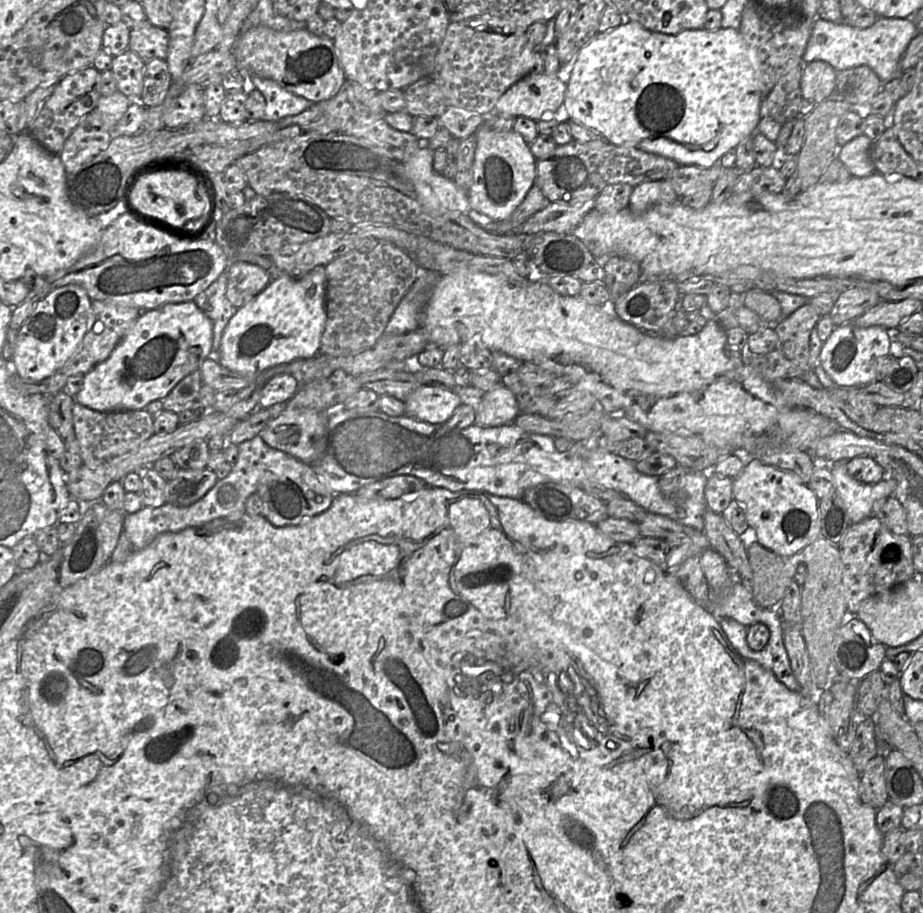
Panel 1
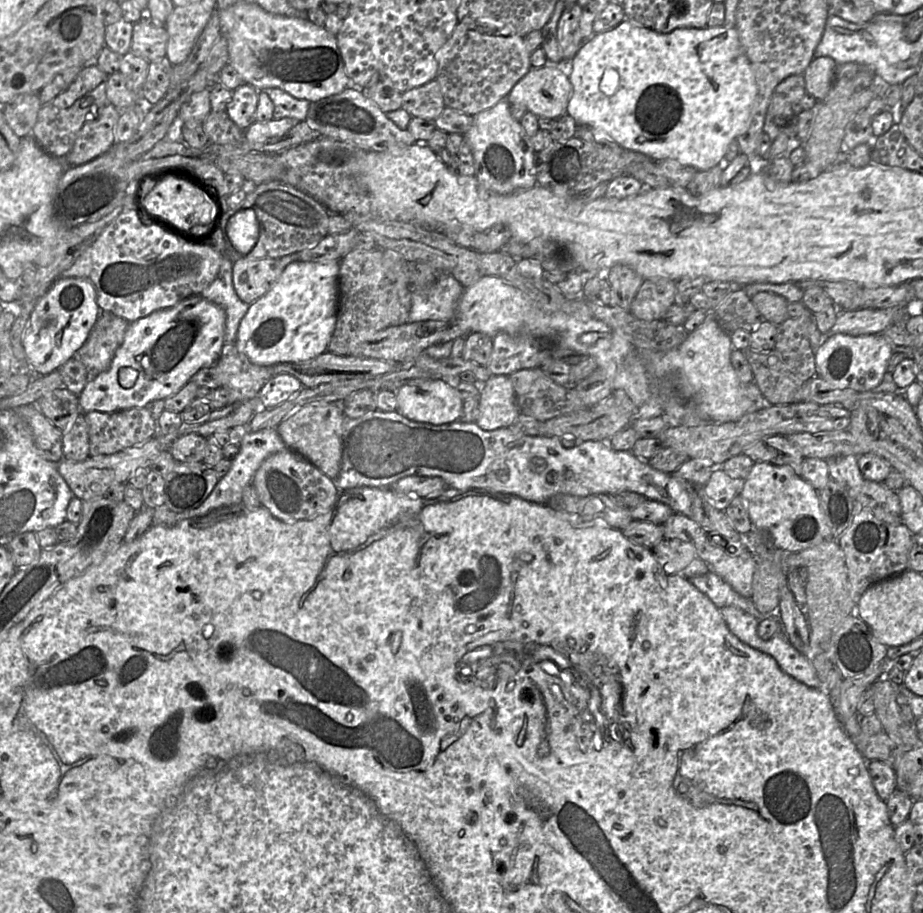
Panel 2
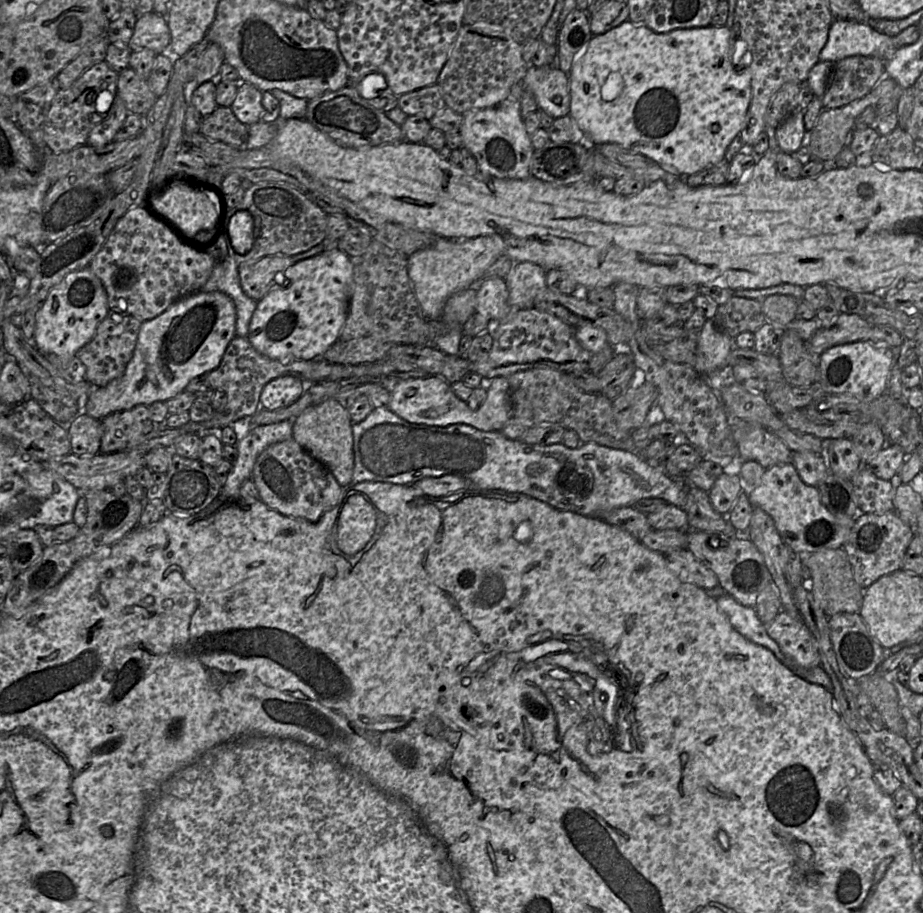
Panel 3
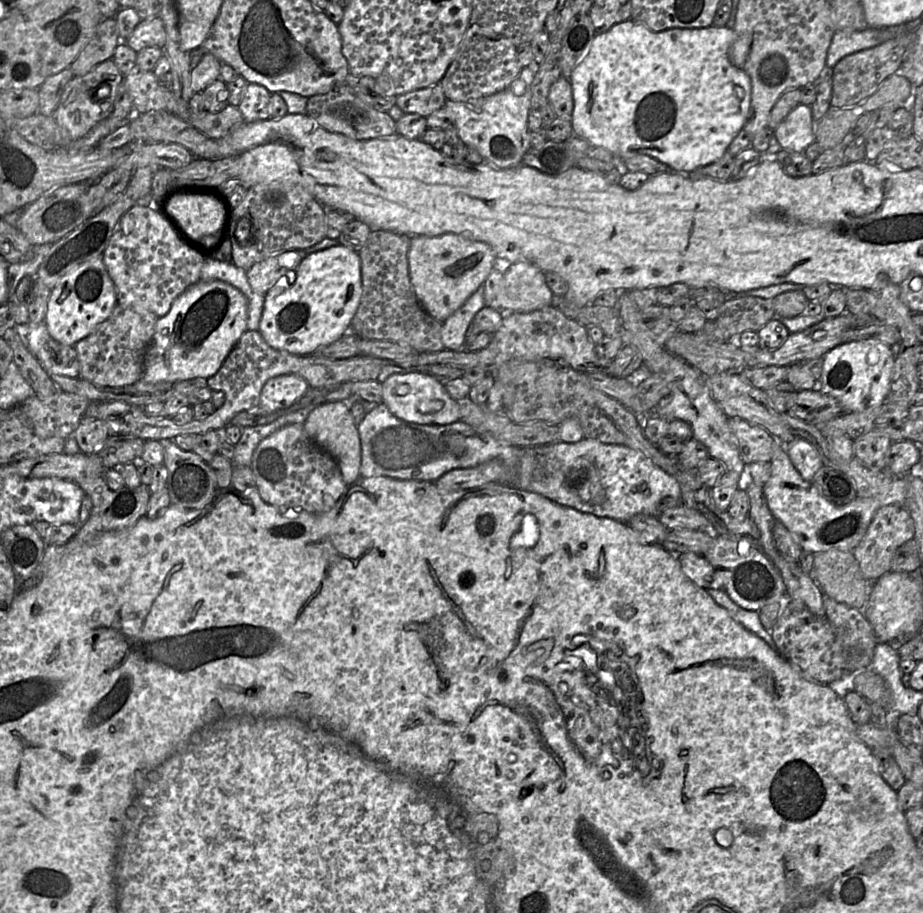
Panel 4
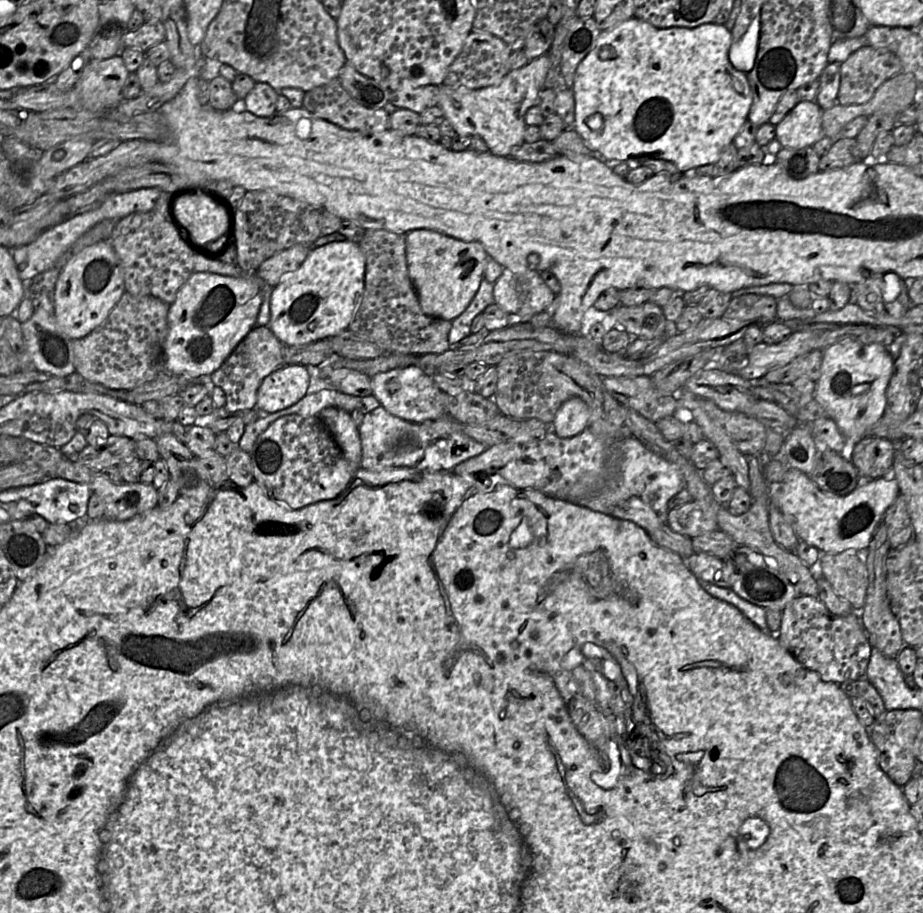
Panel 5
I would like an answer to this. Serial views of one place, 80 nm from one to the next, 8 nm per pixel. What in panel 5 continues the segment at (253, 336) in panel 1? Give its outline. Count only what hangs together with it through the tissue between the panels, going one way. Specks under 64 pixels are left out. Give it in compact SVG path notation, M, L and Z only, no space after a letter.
M335 241L310 252L302 265L285 274L270 299L269 329L285 346L307 345L348 329L364 295L366 259L358 243Z

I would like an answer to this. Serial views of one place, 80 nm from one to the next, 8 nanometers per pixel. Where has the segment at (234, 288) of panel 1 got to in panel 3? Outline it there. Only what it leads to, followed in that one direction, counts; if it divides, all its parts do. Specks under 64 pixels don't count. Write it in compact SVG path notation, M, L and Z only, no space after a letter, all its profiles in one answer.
M277 254L265 256L253 263L245 263L239 266L239 279L243 292L251 299L260 301L273 287L282 285L284 273L292 263L293 256Z

